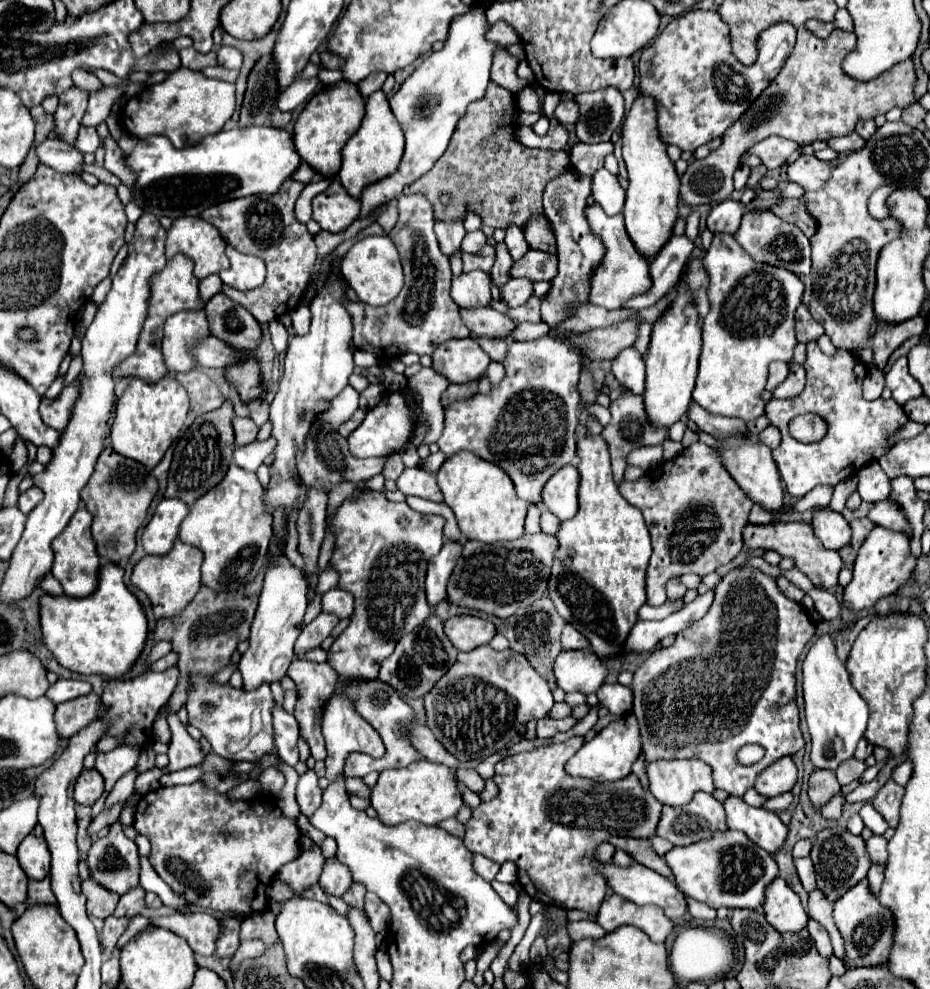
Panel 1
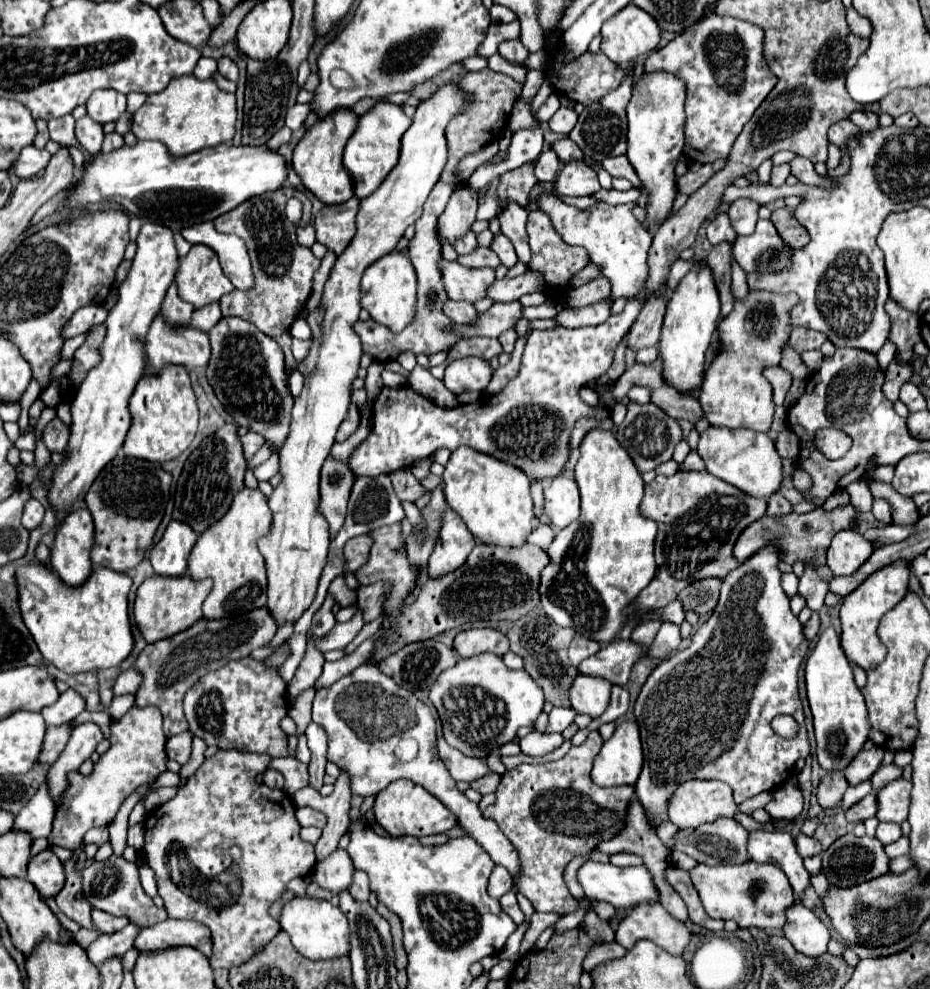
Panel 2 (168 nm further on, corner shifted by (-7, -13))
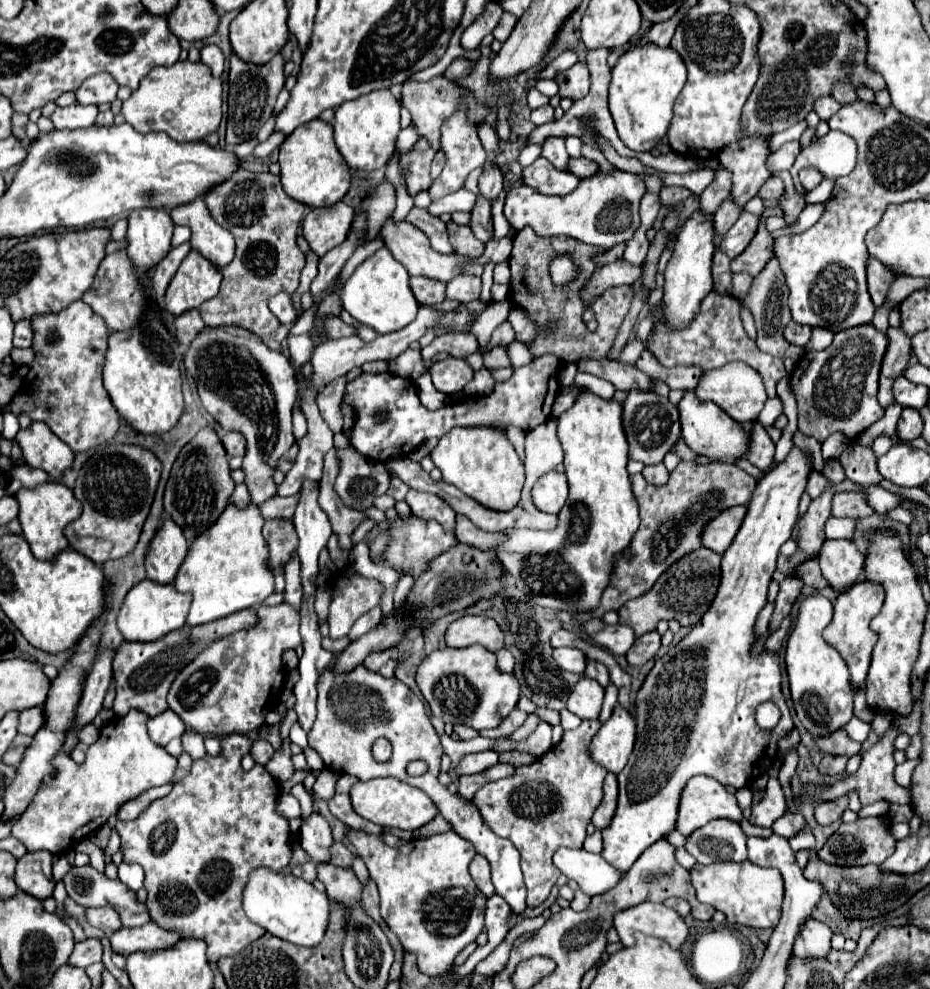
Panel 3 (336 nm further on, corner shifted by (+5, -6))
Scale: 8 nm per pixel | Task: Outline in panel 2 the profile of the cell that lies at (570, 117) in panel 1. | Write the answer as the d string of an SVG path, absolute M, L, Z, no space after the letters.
M559 107L559 111L549 121L549 127L555 133L569 135L569 131L575 127L575 123L577 123L577 113L569 107Z

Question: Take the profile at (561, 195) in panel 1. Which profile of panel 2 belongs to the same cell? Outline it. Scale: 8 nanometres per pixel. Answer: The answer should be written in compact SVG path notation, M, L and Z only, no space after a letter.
M565 163L557 181L555 181L555 195L563 197L585 197L595 195L601 191L597 175L583 163Z

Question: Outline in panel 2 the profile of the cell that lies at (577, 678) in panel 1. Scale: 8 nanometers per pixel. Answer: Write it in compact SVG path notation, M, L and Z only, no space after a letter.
M579 673L569 689L571 707L577 713L587 713L591 717L599 717L607 709L609 695L611 695L611 683L607 679L585 673Z

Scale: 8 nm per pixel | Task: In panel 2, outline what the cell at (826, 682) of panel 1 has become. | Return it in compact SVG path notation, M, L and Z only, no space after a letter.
M825 629L819 635L819 643L807 659L805 681L807 681L807 697L815 723L819 765L825 771L843 771L869 739L871 723L867 717L863 695L853 681L851 663L847 661L839 637L833 629Z

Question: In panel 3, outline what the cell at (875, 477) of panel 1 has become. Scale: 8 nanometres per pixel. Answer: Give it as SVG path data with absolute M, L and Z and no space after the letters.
M895 508L895 510L891 510L887 516L889 516L891 520L895 520L895 522L905 522L907 526L911 526L911 522L913 522L913 514L911 514L909 510L905 510L905 508Z

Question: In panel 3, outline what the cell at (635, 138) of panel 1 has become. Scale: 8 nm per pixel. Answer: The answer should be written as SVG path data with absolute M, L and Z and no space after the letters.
M653 42L625 52L611 72L609 110L619 138L635 152L649 152L667 134L673 118L673 104L687 80L687 68L673 48L661 48Z

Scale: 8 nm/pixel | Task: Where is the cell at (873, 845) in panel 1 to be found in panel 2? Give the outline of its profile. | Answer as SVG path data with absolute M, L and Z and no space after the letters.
M901 837L899 841L887 845L887 847L885 847L885 853L887 853L887 857L891 857L891 859L895 859L895 857L899 857L899 855L905 855L905 853L907 853L907 837Z

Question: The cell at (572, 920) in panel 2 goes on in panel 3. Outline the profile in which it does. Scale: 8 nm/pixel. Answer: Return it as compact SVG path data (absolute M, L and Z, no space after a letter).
M557 848L553 854L553 864L591 896L611 890L621 880L621 872L605 862L601 854L591 854L583 848Z

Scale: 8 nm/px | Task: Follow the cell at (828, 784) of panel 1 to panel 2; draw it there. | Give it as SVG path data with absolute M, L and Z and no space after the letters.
M827 773L821 783L819 783L819 789L817 789L817 799L819 799L819 805L825 807L825 809L833 809L841 803L843 799L843 793L847 791L847 779L843 773Z

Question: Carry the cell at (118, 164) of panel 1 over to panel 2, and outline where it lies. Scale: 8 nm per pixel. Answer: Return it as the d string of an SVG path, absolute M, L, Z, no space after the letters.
M109 133L105 135L105 141L103 141L103 153L109 153L111 149L119 149L123 147L123 137L117 135L117 133Z

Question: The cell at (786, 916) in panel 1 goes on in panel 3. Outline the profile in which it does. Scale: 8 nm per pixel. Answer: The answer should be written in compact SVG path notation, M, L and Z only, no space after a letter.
M819 920L807 922L803 926L803 934L795 940L795 956L803 960L813 960L813 958L825 958L831 952L831 928Z

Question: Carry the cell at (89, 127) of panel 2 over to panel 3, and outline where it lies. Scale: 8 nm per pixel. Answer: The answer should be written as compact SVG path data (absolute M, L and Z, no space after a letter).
M73 102L67 108L57 106L55 112L51 114L51 122L55 128L67 128L67 130L75 130L75 128L87 128L93 126L97 118L97 106L83 106L79 102Z

